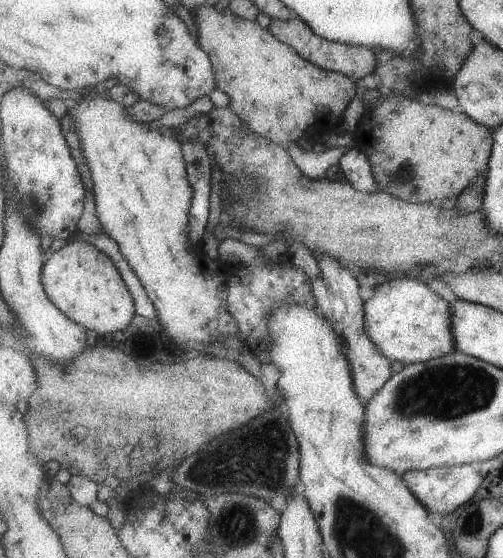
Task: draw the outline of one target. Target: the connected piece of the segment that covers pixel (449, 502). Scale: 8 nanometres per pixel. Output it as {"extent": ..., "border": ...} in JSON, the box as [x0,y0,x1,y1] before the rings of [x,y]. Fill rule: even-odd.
{"extent":[403,463,485,514],"border":[[[476,463],[428,468],[424,471],[409,471],[403,477],[413,494],[427,506],[429,512],[440,514],[450,514],[461,504],[469,503],[469,500],[477,494],[477,488],[481,488],[481,484],[485,480],[485,476],[479,472]]]}

